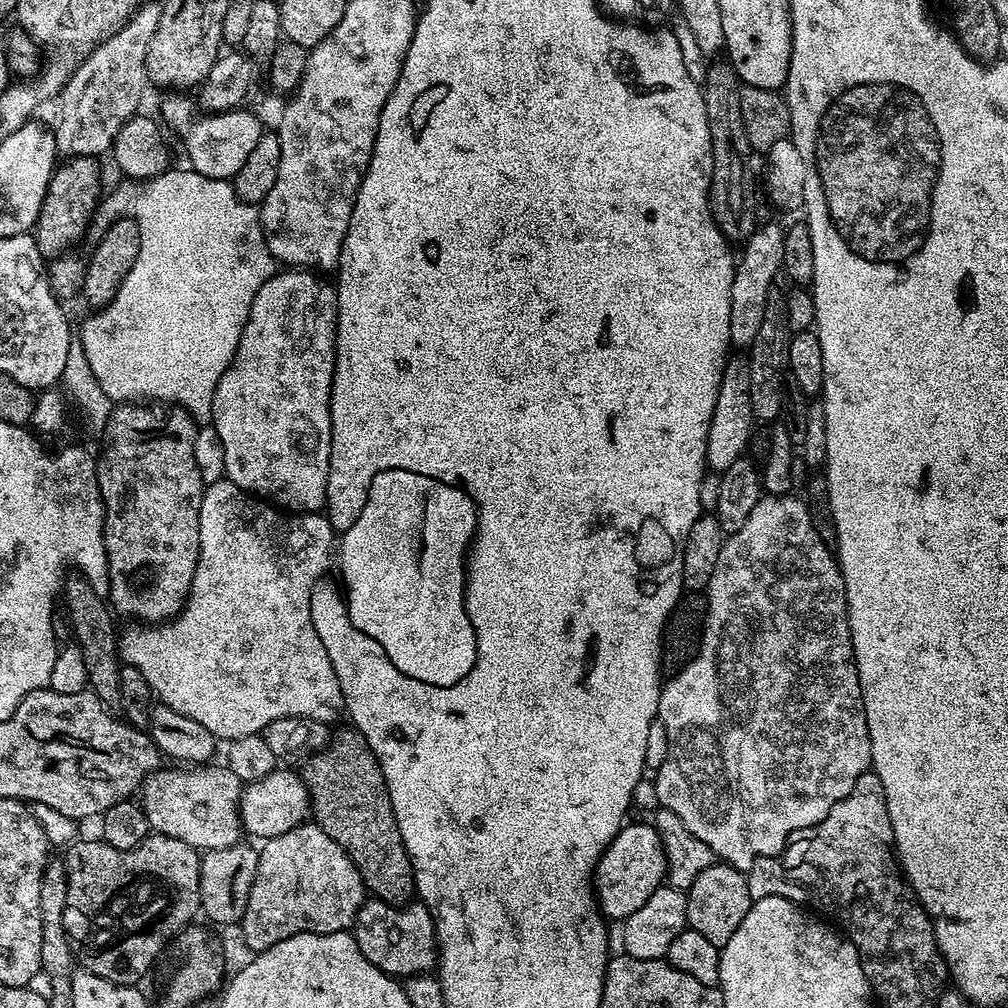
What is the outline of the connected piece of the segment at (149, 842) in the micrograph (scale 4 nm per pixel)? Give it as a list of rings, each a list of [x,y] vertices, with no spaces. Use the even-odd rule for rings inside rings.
[[[150,834],[145,838],[140,845],[129,852],[119,852],[114,850],[114,846],[104,843],[103,839],[96,838],[96,840],[81,840],[77,839],[75,842],[67,845],[68,856],[63,857],[64,869],[68,875],[66,882],[66,906],[62,914],[62,926],[64,933],[68,935],[68,941],[72,947],[72,954],[75,963],[81,969],[93,972],[100,975],[104,979],[108,979],[112,983],[124,985],[139,985],[140,979],[147,974],[152,968],[152,963],[159,958],[164,952],[164,947],[171,945],[176,940],[177,936],[185,928],[193,923],[201,911],[200,907],[200,858],[201,853],[195,848],[186,846],[186,842],[182,842],[178,838],[170,838],[169,836],[161,836],[159,834]]]

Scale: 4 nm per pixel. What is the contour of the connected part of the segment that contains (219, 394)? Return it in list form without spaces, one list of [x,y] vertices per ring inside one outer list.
[[[280,270],[270,277],[254,294],[254,302],[250,306],[250,314],[246,326],[242,330],[242,338],[238,342],[238,350],[234,354],[231,366],[222,374],[212,395],[212,414],[210,424],[216,428],[222,440],[225,455],[224,475],[244,492],[249,493],[280,510],[289,513],[319,513],[325,507],[328,498],[328,471],[330,470],[330,450],[332,449],[332,379],[336,369],[336,289],[331,283],[319,280],[312,270]]]

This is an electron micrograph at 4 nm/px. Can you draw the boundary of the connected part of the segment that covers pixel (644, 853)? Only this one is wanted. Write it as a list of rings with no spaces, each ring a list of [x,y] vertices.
[[[625,823],[620,832],[610,842],[610,846],[600,855],[600,862],[594,873],[596,903],[609,921],[627,920],[638,906],[646,903],[646,898],[654,894],[656,888],[665,883],[668,874],[668,859],[662,846],[662,838],[651,823]]]

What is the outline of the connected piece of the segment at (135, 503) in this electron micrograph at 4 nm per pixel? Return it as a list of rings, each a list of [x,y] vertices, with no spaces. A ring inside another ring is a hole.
[[[120,402],[113,407],[102,431],[104,449],[98,452],[96,461],[97,484],[104,500],[104,544],[108,559],[109,592],[107,599],[117,613],[124,616],[133,616],[136,622],[147,622],[153,626],[167,622],[183,610],[188,600],[188,591],[194,582],[194,570],[198,566],[200,553],[200,511],[204,497],[205,482],[199,476],[198,465],[194,460],[194,442],[198,429],[197,421],[185,408],[165,406],[159,402]]]

